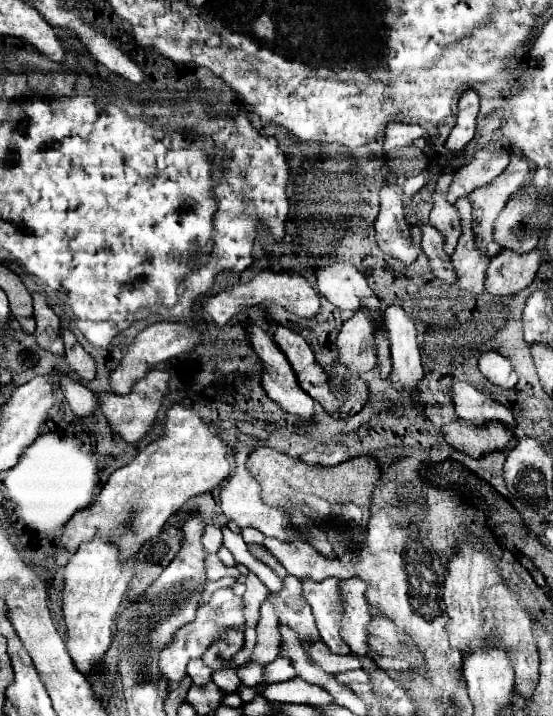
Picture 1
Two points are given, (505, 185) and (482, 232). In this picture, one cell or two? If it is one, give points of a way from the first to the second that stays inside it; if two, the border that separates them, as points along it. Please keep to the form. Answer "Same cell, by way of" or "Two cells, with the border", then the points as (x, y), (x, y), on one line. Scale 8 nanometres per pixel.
Same cell, by way of (489, 208)

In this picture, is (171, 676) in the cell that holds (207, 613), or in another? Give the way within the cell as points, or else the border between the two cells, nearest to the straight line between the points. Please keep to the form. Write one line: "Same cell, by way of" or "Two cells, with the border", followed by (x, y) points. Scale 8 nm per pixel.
Same cell, by way of (191, 628), (181, 640)

